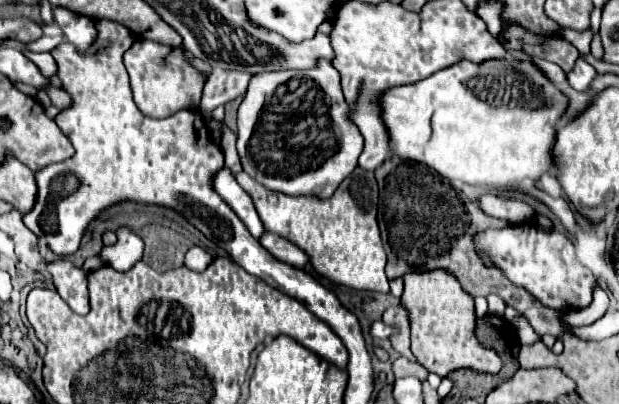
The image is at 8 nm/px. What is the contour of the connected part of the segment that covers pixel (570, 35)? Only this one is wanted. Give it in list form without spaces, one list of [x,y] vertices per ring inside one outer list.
[[[559,28],[561,32],[561,38],[571,42],[581,54],[587,54],[589,52],[589,44],[593,40],[593,28],[585,30],[585,32],[575,32],[575,30],[569,30],[569,28]]]

